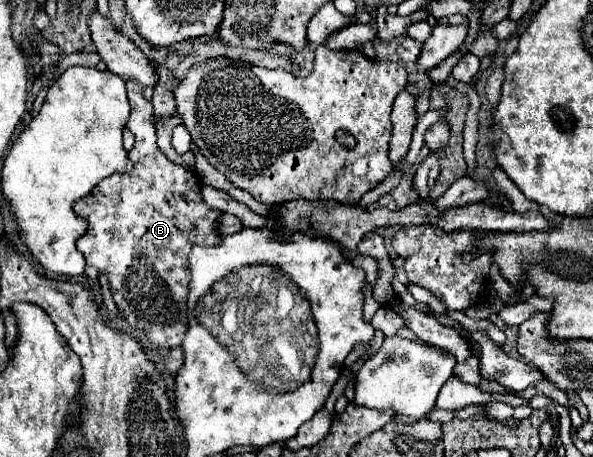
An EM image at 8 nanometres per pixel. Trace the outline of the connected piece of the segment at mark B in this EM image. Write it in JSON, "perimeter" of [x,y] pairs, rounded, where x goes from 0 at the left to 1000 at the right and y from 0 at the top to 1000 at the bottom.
{"perimeter":[[[211,177],[221,225],[221,252],[214,282],[228,295],[228,317],[218,330],[224,370],[214,379],[194,379],[177,387],[150,431],[133,435],[123,462],[150,479],[147,510],[130,527],[130,545],[140,554],[147,580],[164,584],[184,606],[187,641],[197,676],[207,685],[221,716],[234,716],[251,733],[251,746],[265,759],[305,759],[315,724],[315,558],[319,536],[366,536],[369,510],[369,457],[356,457],[339,431],[339,392],[325,370],[295,361],[265,322],[265,295],[258,278],[258,230],[241,212],[241,186],[231,177]]]}

